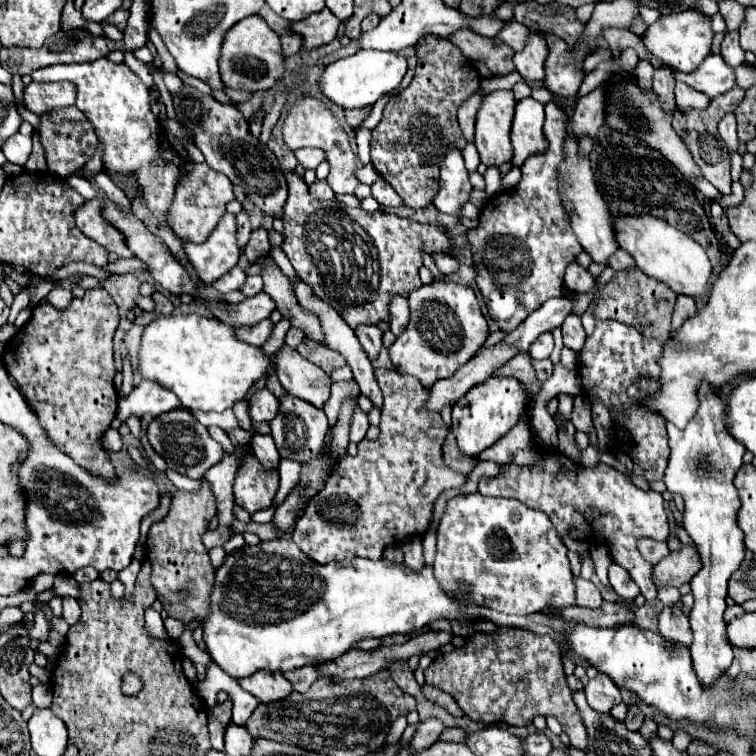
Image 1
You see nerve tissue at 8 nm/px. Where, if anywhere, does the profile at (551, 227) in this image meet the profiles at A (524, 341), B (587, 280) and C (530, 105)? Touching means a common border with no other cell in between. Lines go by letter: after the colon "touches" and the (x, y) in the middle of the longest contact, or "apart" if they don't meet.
A: touches (534, 311)
B: touches (565, 270)
C: touches (543, 135)

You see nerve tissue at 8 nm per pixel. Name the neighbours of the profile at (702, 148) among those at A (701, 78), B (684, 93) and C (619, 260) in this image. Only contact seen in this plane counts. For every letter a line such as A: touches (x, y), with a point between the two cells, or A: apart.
A: touches (723, 93)
B: touches (695, 108)
C: apart

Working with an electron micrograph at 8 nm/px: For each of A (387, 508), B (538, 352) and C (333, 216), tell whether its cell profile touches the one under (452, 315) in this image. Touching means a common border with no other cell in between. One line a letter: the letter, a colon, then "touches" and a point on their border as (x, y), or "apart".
A: touches (411, 376)
B: apart
C: touches (413, 290)

